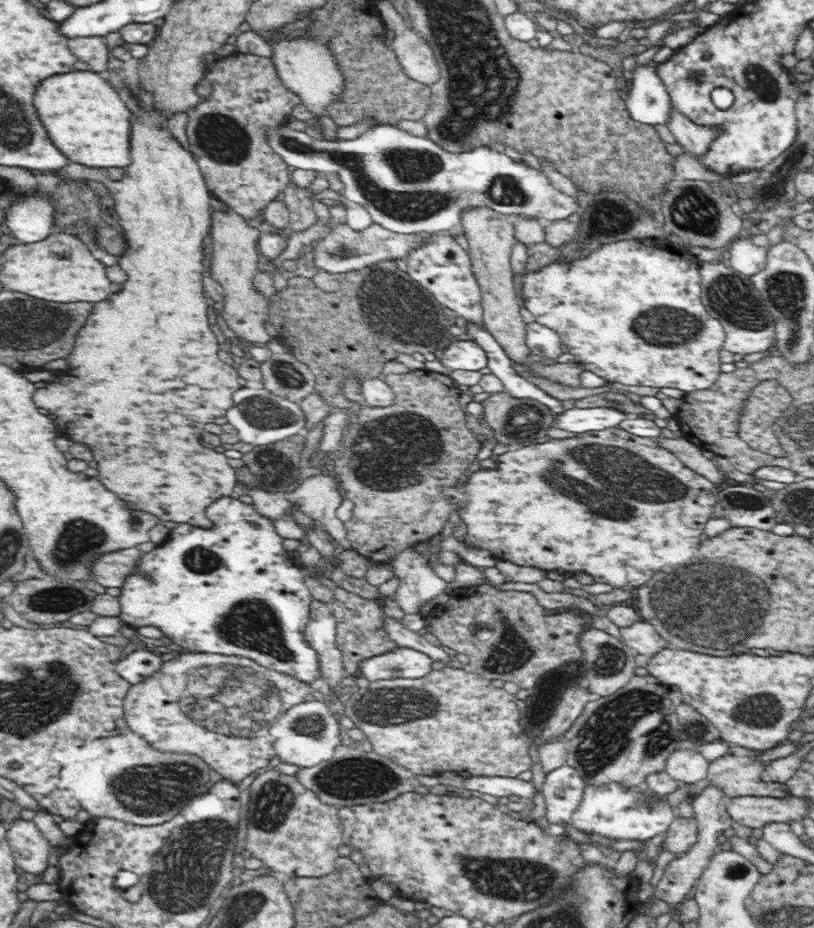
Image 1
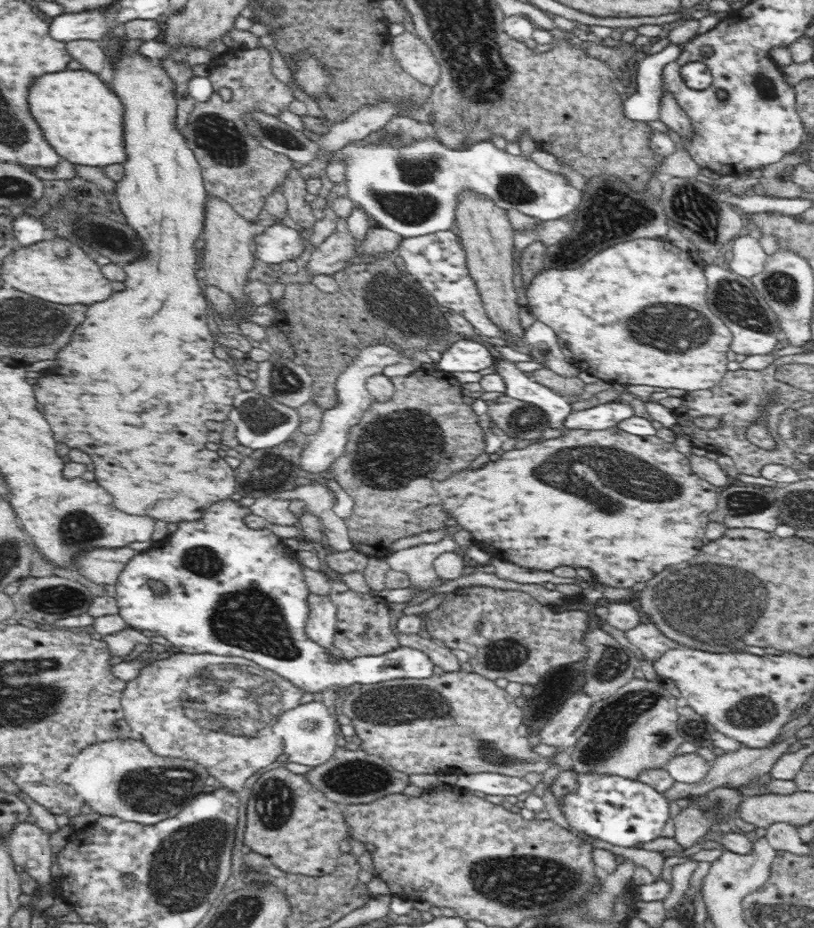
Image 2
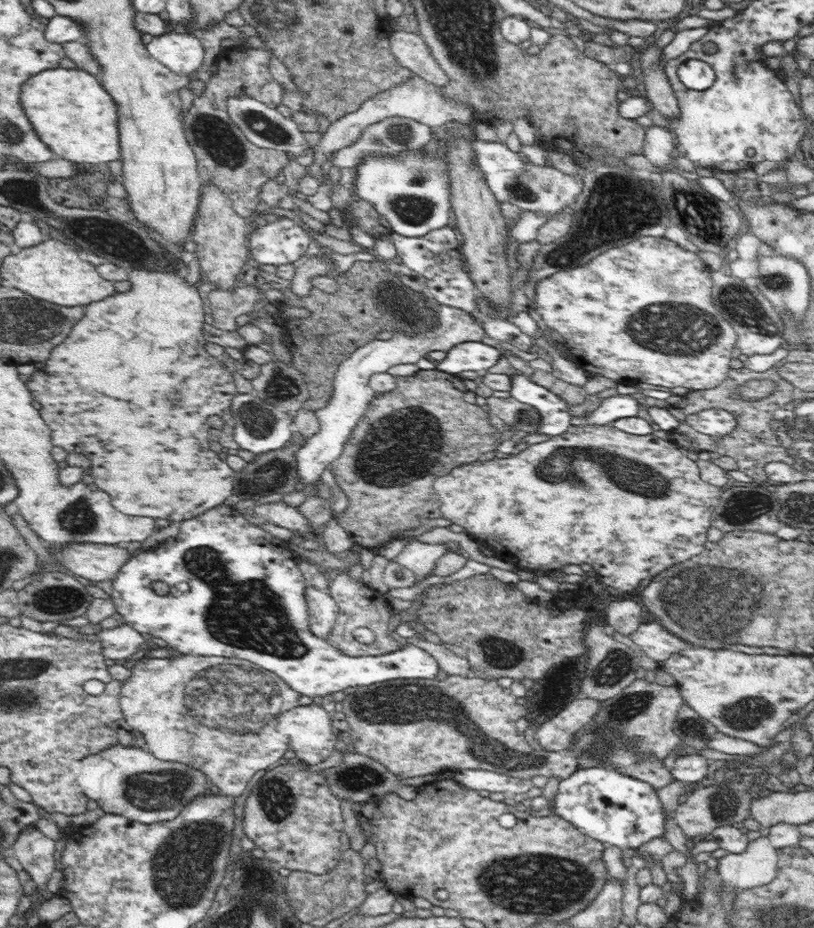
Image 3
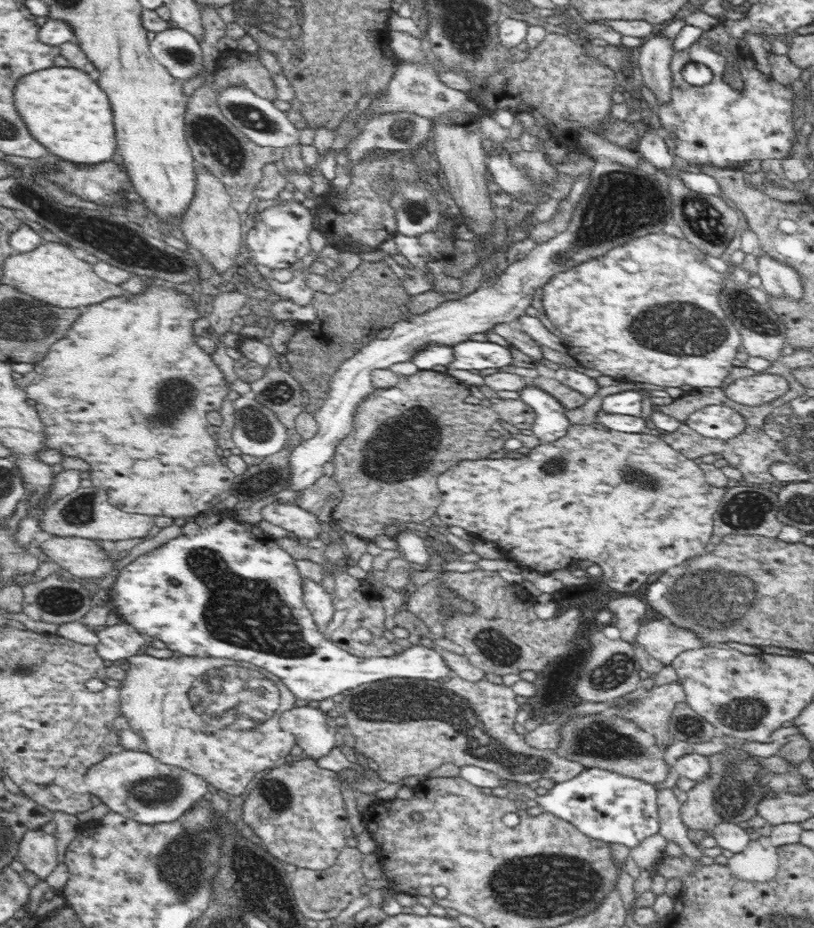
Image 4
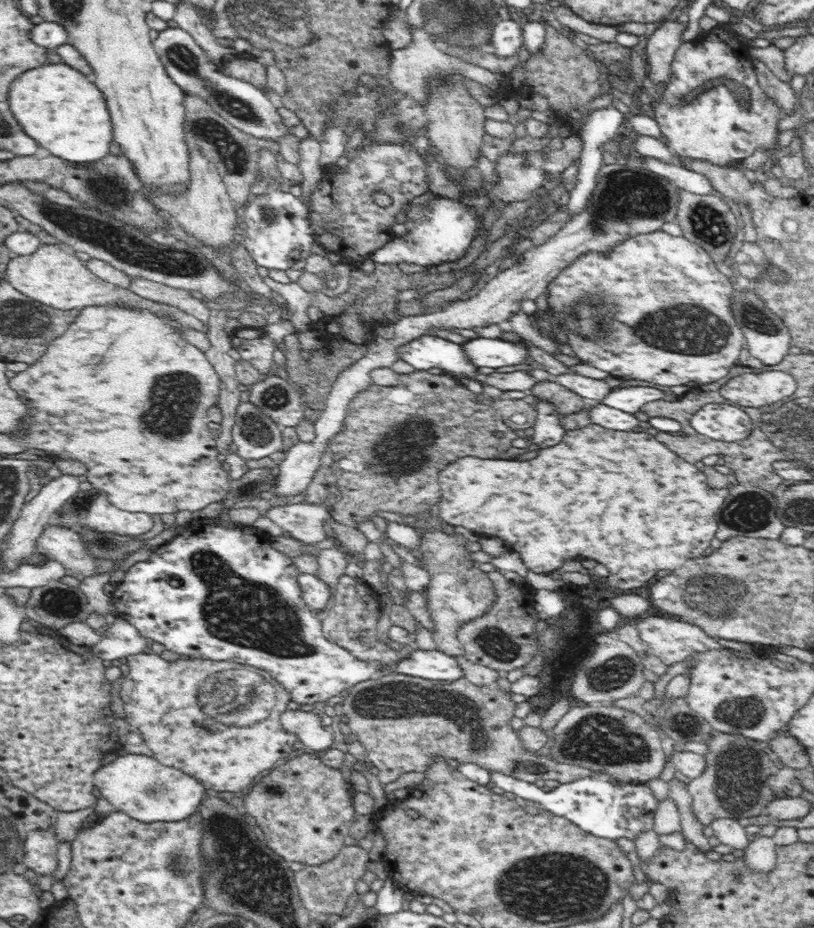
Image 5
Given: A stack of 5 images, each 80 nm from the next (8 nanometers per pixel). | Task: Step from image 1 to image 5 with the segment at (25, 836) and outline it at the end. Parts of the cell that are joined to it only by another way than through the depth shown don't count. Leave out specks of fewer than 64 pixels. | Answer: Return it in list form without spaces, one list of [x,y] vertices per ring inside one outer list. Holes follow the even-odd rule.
[[[38,829],[26,836],[22,862],[39,875],[52,875],[58,868],[56,840],[46,829]]]

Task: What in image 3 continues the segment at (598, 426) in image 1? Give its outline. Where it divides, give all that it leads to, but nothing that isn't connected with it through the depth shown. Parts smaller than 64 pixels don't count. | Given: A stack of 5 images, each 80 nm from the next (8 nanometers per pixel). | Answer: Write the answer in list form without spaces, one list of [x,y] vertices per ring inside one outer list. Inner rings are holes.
[[[615,395],[605,398],[601,405],[594,410],[588,412],[582,418],[571,418],[572,425],[610,425],[615,420],[638,417],[638,401],[631,395]]]

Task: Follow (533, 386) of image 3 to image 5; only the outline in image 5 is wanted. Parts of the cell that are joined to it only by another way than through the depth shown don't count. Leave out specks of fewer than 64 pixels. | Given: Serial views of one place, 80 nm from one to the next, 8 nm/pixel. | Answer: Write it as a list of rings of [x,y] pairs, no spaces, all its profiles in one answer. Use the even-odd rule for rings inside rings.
[[[531,398],[532,405],[537,412],[536,422],[532,428],[533,443],[538,448],[550,448],[558,444],[564,438],[566,428],[561,424],[561,415],[553,404],[541,400],[541,398]]]

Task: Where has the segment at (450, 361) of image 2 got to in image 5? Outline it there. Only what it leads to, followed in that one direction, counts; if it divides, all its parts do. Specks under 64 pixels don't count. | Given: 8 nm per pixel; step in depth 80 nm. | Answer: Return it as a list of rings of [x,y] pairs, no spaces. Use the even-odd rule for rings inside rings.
[[[478,337],[462,344],[466,357],[478,368],[518,366],[528,355],[526,341],[510,342],[498,338]]]

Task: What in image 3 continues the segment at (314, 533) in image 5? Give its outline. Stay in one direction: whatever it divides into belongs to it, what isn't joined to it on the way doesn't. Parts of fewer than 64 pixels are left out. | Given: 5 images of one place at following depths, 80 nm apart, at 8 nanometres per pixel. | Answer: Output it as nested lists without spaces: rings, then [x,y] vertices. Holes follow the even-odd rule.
[[[283,501],[254,506],[249,512],[260,515],[268,523],[282,526],[282,528],[294,531],[296,534],[314,535],[310,522],[297,508],[292,508],[292,506],[288,506]]]

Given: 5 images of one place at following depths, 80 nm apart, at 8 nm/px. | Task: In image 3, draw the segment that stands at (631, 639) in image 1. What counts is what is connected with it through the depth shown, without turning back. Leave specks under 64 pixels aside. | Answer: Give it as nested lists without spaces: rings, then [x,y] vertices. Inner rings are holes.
[[[646,620],[629,637],[635,642],[636,650],[650,658],[662,662],[674,652],[692,647],[692,643],[672,635],[657,620]]]

